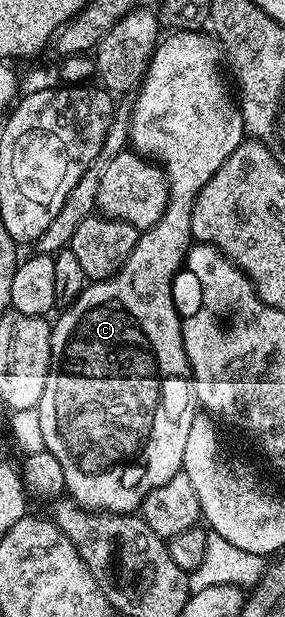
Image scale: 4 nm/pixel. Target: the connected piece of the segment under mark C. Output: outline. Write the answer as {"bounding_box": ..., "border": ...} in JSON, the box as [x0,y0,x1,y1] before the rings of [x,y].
{"bounding_box":[37,31,244,513],"border":[[[199,31],[199,32],[197,32],[197,33],[170,33],[170,34],[169,34],[169,35],[166,35],[166,36],[163,36],[163,37],[162,37],[162,38],[161,38],[161,40],[159,40],[159,42],[158,42],[158,46],[156,46],[156,47],[155,47],[155,49],[154,49],[154,54],[153,54],[153,55],[152,55],[152,59],[151,59],[151,60],[150,60],[150,65],[149,65],[149,67],[147,67],[147,69],[146,69],[146,78],[145,78],[145,79],[143,79],[143,80],[142,80],[142,84],[141,84],[141,86],[140,86],[140,88],[139,88],[139,89],[138,89],[138,90],[137,90],[137,93],[136,93],[136,96],[135,96],[135,97],[134,97],[134,98],[133,98],[133,100],[134,100],[134,99],[135,99],[135,101],[132,101],[132,108],[131,108],[131,111],[130,111],[130,139],[129,139],[129,144],[130,144],[130,145],[131,145],[131,146],[132,146],[132,149],[133,149],[133,152],[136,152],[136,153],[141,153],[141,154],[142,154],[142,156],[143,156],[143,157],[145,157],[145,158],[147,158],[147,159],[149,159],[149,160],[151,160],[151,161],[153,161],[153,162],[155,162],[155,163],[157,163],[157,164],[159,164],[159,165],[161,165],[161,166],[162,166],[162,168],[163,168],[163,169],[165,169],[165,170],[166,170],[166,182],[167,182],[167,183],[168,183],[168,191],[169,191],[169,192],[170,192],[170,198],[169,198],[169,199],[168,199],[168,203],[167,203],[167,204],[166,204],[166,206],[165,206],[165,207],[164,207],[164,215],[160,215],[160,219],[159,219],[159,220],[158,220],[158,221],[157,221],[157,222],[156,222],[156,223],[155,223],[155,225],[153,225],[153,227],[151,227],[151,229],[147,229],[147,230],[145,230],[145,232],[143,232],[143,233],[142,233],[142,234],[141,234],[141,236],[139,236],[139,238],[138,238],[138,242],[137,242],[137,243],[136,243],[136,247],[132,247],[132,253],[131,253],[131,254],[130,254],[130,255],[128,255],[128,259],[127,259],[127,260],[126,260],[126,261],[125,261],[125,262],[124,262],[124,263],[123,263],[123,265],[121,265],[121,267],[120,267],[120,268],[118,268],[118,270],[117,270],[117,271],[116,271],[116,272],[115,272],[115,273],[113,273],[113,275],[111,275],[111,277],[105,277],[105,278],[104,278],[104,280],[103,280],[103,281],[90,281],[90,282],[89,282],[89,284],[87,284],[87,286],[86,286],[86,288],[84,288],[84,289],[82,289],[82,290],[81,290],[81,291],[80,291],[80,295],[79,295],[79,296],[78,296],[78,298],[76,298],[76,299],[75,299],[75,300],[74,300],[74,301],[73,301],[73,303],[72,303],[72,304],[70,304],[70,305],[68,305],[68,306],[65,306],[65,308],[63,308],[63,309],[62,309],[62,310],[61,310],[61,312],[62,312],[62,314],[60,314],[60,315],[59,315],[59,317],[58,317],[58,318],[56,318],[56,319],[55,319],[55,318],[53,318],[53,321],[52,321],[52,324],[51,324],[51,327],[50,327],[50,366],[49,366],[49,367],[48,367],[48,379],[44,379],[44,395],[40,395],[40,403],[39,403],[39,404],[38,404],[38,407],[37,407],[37,409],[38,409],[38,411],[39,411],[39,415],[40,415],[40,426],[41,426],[41,434],[42,434],[42,435],[44,435],[44,443],[45,443],[45,445],[46,445],[46,446],[45,446],[45,449],[47,449],[47,450],[48,450],[48,452],[49,452],[49,453],[51,453],[51,454],[52,454],[52,455],[56,455],[56,459],[57,459],[57,460],[58,460],[58,461],[59,461],[59,463],[60,463],[60,467],[61,467],[61,469],[62,469],[62,470],[63,470],[63,471],[64,471],[64,483],[65,483],[65,484],[66,484],[66,493],[67,493],[67,494],[68,494],[68,497],[69,497],[69,500],[71,500],[71,501],[74,501],[74,502],[75,502],[75,503],[76,503],[76,504],[78,504],[78,505],[81,505],[81,506],[82,506],[82,508],[83,508],[83,509],[88,509],[88,510],[91,510],[91,511],[93,511],[93,512],[96,512],[96,513],[134,513],[134,512],[135,512],[135,511],[138,511],[138,510],[141,510],[141,507],[142,507],[142,501],[143,501],[143,500],[144,500],[144,499],[145,499],[145,497],[147,497],[147,495],[149,495],[149,493],[151,493],[151,491],[153,491],[153,489],[159,489],[159,488],[160,488],[160,487],[161,487],[161,486],[162,486],[162,485],[163,485],[163,484],[164,484],[164,483],[168,483],[168,479],[172,479],[172,475],[176,475],[176,474],[177,474],[177,473],[180,473],[180,472],[182,472],[182,464],[183,464],[183,463],[184,463],[184,446],[186,446],[186,443],[187,443],[187,440],[188,440],[188,430],[189,430],[189,429],[190,429],[190,428],[191,428],[191,427],[192,427],[192,419],[193,419],[193,418],[194,418],[194,415],[195,415],[195,412],[196,412],[196,398],[195,398],[195,395],[194,395],[194,386],[193,386],[193,384],[192,384],[192,374],[191,374],[191,371],[190,371],[190,364],[189,364],[189,363],[188,363],[188,359],[187,359],[187,358],[186,358],[186,352],[185,352],[185,351],[184,351],[184,343],[183,343],[183,342],[182,342],[182,323],[183,323],[183,318],[182,318],[182,317],[181,317],[181,316],[179,316],[179,317],[178,317],[178,309],[177,309],[177,307],[176,307],[176,306],[174,306],[174,276],[176,276],[176,275],[177,275],[177,273],[178,273],[178,269],[179,269],[179,273],[180,273],[180,270],[181,270],[181,269],[182,269],[182,268],[183,268],[183,265],[184,265],[184,262],[185,262],[185,259],[186,259],[186,251],[187,251],[187,249],[189,249],[189,248],[190,248],[190,246],[191,246],[191,244],[192,244],[192,238],[191,238],[191,236],[190,236],[190,208],[192,208],[192,207],[193,207],[193,205],[194,205],[194,200],[195,200],[195,199],[196,199],[196,195],[198,195],[198,194],[199,194],[199,193],[200,193],[200,191],[201,191],[201,190],[202,190],[202,188],[203,188],[203,187],[204,187],[204,183],[208,183],[208,179],[212,179],[212,175],[216,175],[216,171],[220,171],[220,167],[221,167],[221,166],[222,166],[222,164],[223,164],[223,163],[224,163],[224,159],[228,159],[228,155],[232,155],[232,151],[236,151],[236,147],[240,147],[240,146],[241,146],[241,145],[242,145],[242,142],[243,142],[243,140],[244,140],[244,130],[243,130],[243,127],[242,127],[242,110],[241,110],[241,108],[240,108],[240,105],[239,105],[239,102],[238,102],[238,101],[237,101],[237,100],[236,100],[236,97],[235,97],[235,94],[234,94],[234,93],[233,93],[233,92],[232,92],[232,89],[231,89],[231,86],[230,86],[230,85],[229,85],[229,84],[228,84],[228,81],[227,81],[227,85],[228,85],[228,86],[226,86],[226,81],[225,81],[225,79],[224,79],[224,78],[222,78],[222,69],[223,69],[223,73],[224,73],[224,54],[223,54],[223,51],[222,51],[222,46],[221,46],[221,45],[219,45],[219,44],[218,44],[218,42],[217,42],[217,40],[215,40],[215,38],[214,38],[214,37],[213,37],[213,36],[211,36],[211,34],[210,34],[210,33],[209,33],[209,32],[206,32],[206,31]]]}

